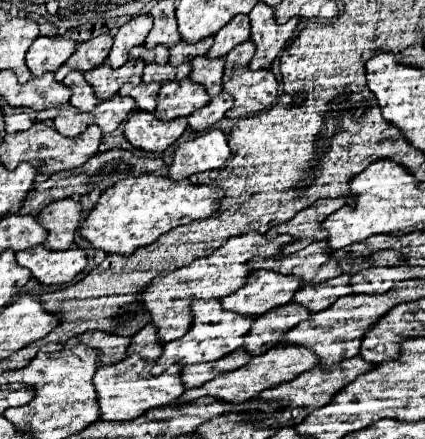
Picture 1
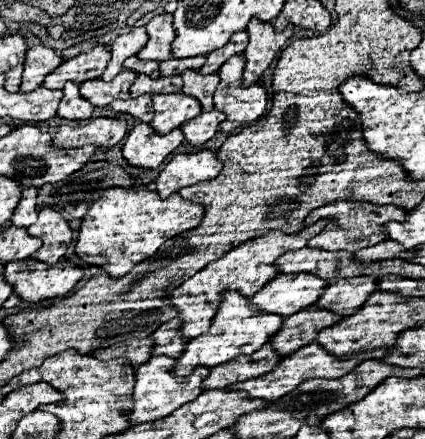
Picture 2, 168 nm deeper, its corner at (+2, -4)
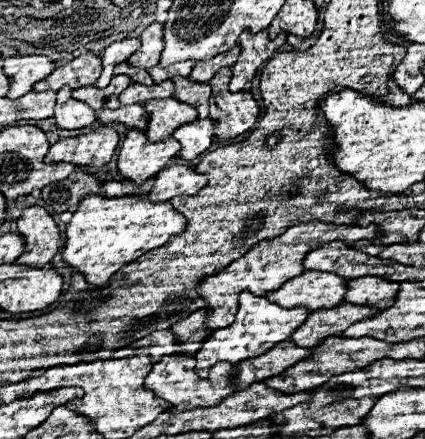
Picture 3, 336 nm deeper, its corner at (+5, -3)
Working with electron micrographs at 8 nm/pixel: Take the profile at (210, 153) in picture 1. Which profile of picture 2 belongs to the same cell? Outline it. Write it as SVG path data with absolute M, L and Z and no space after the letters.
M204 148L190 154L174 154L160 176L156 178L156 190L160 198L168 198L184 186L192 186L202 180L212 180L222 170L222 160L218 160L216 152Z

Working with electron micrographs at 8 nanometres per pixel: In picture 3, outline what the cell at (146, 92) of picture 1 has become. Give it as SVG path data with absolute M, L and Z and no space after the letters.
M125 105L125 107L119 107L119 109L103 109L103 111L99 111L97 119L103 125L123 123L129 129L141 129L141 131L147 127L147 121L149 121L143 105Z

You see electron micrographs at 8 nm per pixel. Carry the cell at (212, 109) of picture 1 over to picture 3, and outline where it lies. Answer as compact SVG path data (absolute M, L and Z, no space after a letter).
M197 119L193 123L181 125L173 137L181 143L179 157L185 161L197 159L201 153L205 153L211 147L213 141L213 131L215 131L215 121L213 119Z

